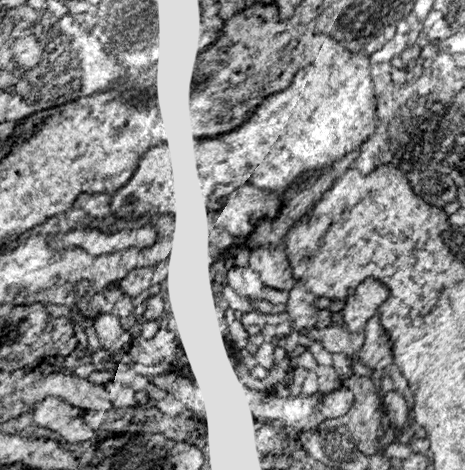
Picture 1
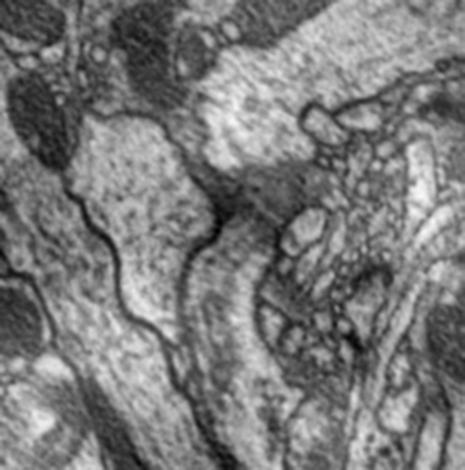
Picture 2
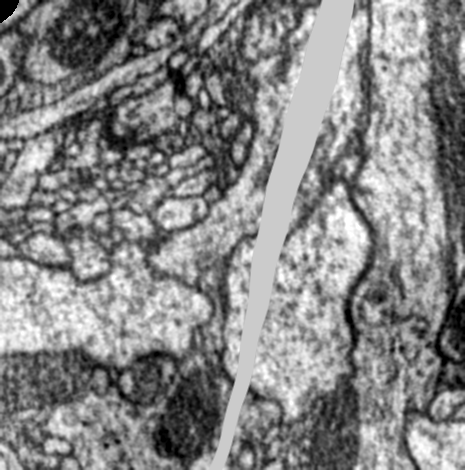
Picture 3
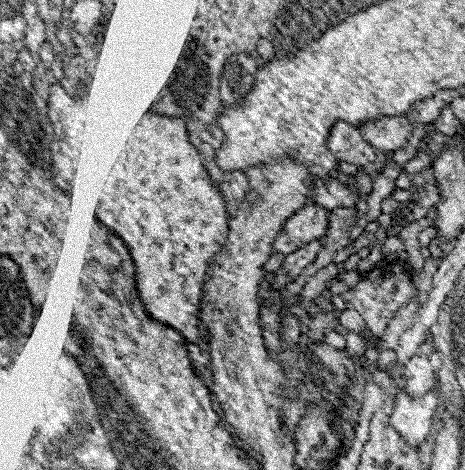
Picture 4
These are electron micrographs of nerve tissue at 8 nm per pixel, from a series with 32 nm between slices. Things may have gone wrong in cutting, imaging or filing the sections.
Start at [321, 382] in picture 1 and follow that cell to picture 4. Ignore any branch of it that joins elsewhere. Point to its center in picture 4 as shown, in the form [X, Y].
[424, 177]

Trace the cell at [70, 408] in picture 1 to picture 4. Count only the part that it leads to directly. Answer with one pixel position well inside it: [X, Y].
[413, 416]

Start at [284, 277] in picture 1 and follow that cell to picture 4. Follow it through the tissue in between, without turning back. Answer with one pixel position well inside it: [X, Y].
[309, 224]

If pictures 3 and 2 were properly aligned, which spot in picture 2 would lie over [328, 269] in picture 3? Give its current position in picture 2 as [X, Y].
[141, 261]

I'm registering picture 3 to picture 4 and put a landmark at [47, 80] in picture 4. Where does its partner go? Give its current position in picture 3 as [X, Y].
[289, 431]

